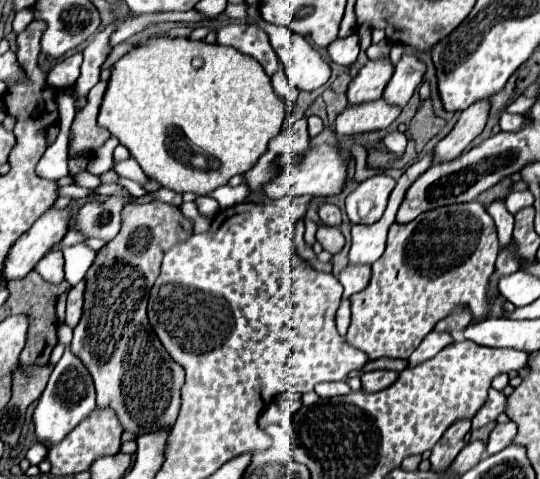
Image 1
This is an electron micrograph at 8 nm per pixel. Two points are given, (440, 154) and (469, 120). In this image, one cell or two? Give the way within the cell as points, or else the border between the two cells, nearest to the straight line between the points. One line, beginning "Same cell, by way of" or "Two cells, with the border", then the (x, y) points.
Same cell, by way of (457, 137)

